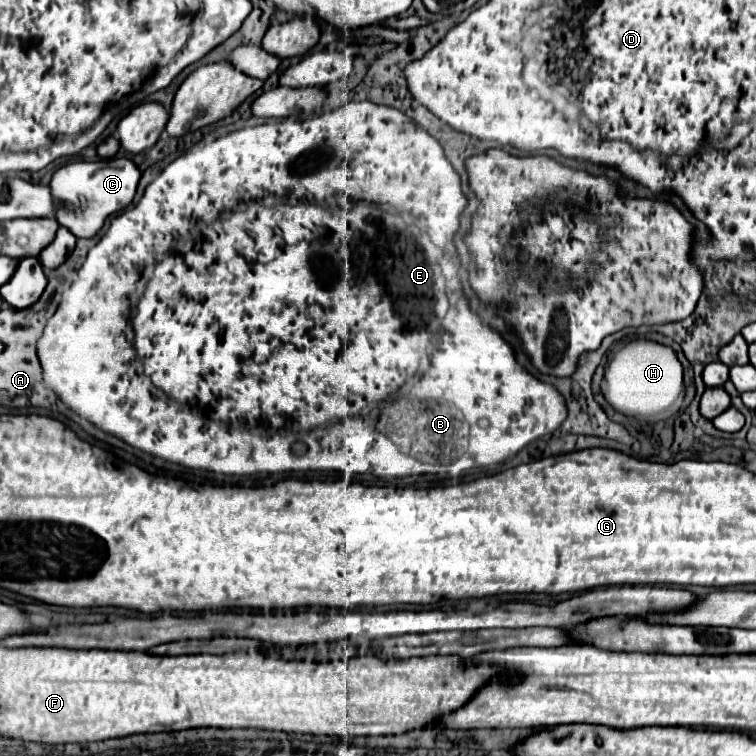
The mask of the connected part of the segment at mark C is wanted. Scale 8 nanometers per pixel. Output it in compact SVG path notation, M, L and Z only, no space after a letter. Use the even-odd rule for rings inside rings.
M110 158L100 162L72 162L62 166L52 176L52 192L76 206L76 214L56 214L58 222L72 230L76 238L92 238L106 222L108 216L130 206L140 180L140 170L128 158Z

